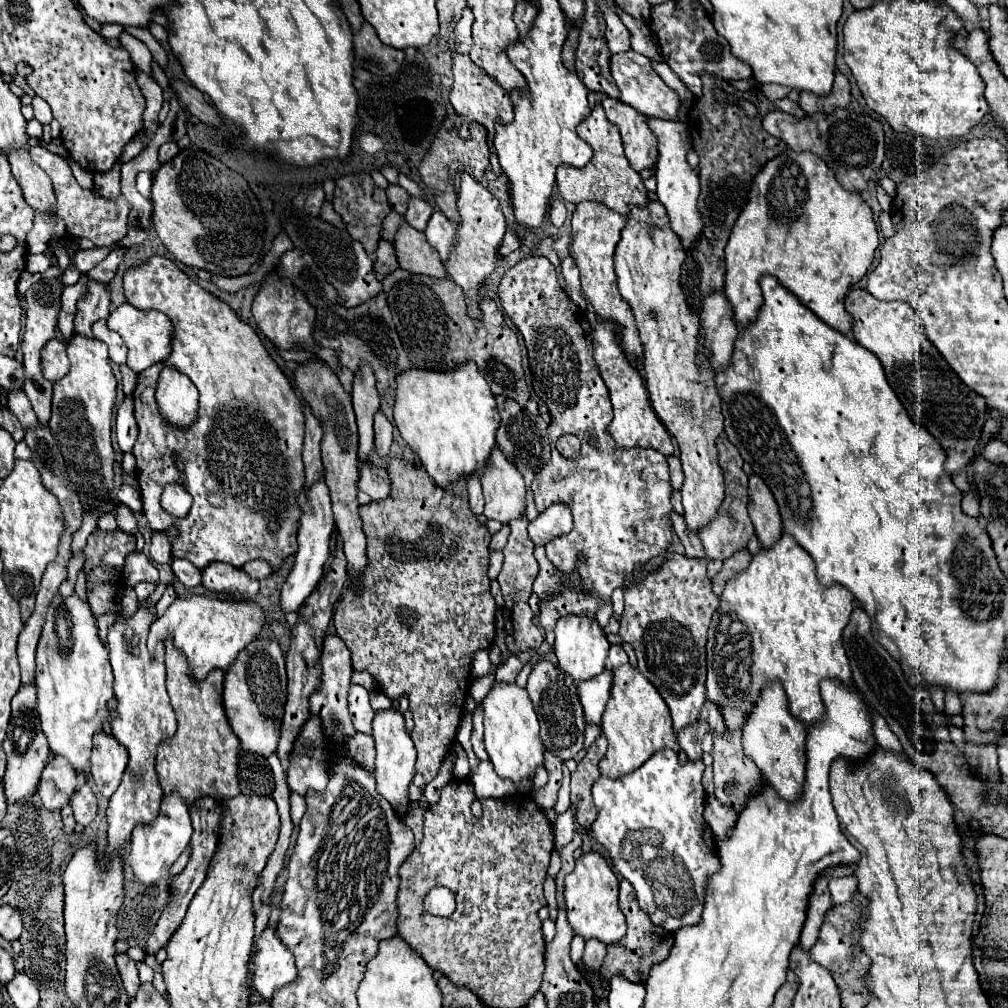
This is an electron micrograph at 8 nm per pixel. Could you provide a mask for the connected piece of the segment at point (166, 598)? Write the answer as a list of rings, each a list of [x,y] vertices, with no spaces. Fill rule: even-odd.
[[[172,582],[167,584],[167,589],[163,595],[163,599],[157,603],[157,615],[161,615],[173,601],[177,598],[175,588]]]

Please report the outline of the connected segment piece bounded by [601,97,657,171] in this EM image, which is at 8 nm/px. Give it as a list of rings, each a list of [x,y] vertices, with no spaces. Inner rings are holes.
[[[605,97],[601,103],[607,119],[619,127],[625,145],[625,155],[637,171],[653,169],[657,163],[657,139],[647,127],[647,117],[633,107],[621,103],[619,99]]]

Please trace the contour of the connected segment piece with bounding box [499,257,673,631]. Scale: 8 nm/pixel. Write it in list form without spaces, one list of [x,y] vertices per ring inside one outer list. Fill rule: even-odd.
[[[527,257],[511,267],[501,279],[499,299],[525,339],[533,389],[551,413],[551,461],[533,481],[535,505],[541,499],[569,499],[575,519],[571,533],[555,537],[545,545],[547,557],[567,577],[573,573],[577,553],[587,553],[587,563],[579,567],[581,589],[563,585],[555,595],[539,601],[541,627],[555,631],[555,621],[563,615],[595,619],[599,607],[611,603],[617,587],[623,587],[651,559],[667,553],[673,539],[669,465],[665,455],[653,449],[623,449],[609,437],[607,425],[613,419],[613,407],[593,359],[591,325],[585,313],[565,295],[555,265],[547,257]],[[563,435],[579,437],[579,459],[561,457],[555,443]]]

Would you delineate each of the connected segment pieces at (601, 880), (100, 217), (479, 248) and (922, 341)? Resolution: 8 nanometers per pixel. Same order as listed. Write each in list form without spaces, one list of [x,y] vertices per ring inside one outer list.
[[[587,853],[577,859],[573,873],[565,877],[565,901],[567,901],[567,919],[575,931],[585,941],[597,939],[605,945],[625,937],[625,915],[617,905],[619,883],[607,861],[599,853]]]
[[[40,145],[30,148],[30,155],[33,160],[38,161],[43,171],[51,177],[55,197],[57,197],[57,221],[51,223],[45,217],[35,217],[35,225],[31,233],[27,235],[27,251],[29,253],[45,253],[47,251],[47,241],[53,233],[57,233],[63,239],[81,239],[87,237],[91,239],[97,247],[103,245],[113,245],[115,241],[123,239],[127,233],[127,215],[129,215],[129,203],[119,195],[115,201],[107,197],[95,197],[89,189],[83,189],[69,167],[67,157],[61,157],[57,153],[51,153],[43,149]]]
[[[461,173],[461,189],[459,189],[459,215],[461,215],[461,225],[457,227],[457,245],[455,251],[451,253],[449,261],[445,263],[451,279],[465,291],[467,299],[467,309],[471,319],[481,319],[483,313],[479,309],[479,289],[487,281],[487,277],[495,271],[497,263],[497,249],[505,237],[505,217],[501,213],[499,201],[479,183],[475,181],[469,173]]]
[[[851,289],[845,299],[847,311],[853,315],[853,335],[859,345],[869,349],[881,361],[887,381],[905,405],[911,419],[929,431],[945,449],[945,471],[949,475],[965,467],[975,455],[981,429],[987,419],[983,397],[973,393],[947,365],[943,355],[931,345],[919,317],[905,301],[879,301],[865,289]]]

